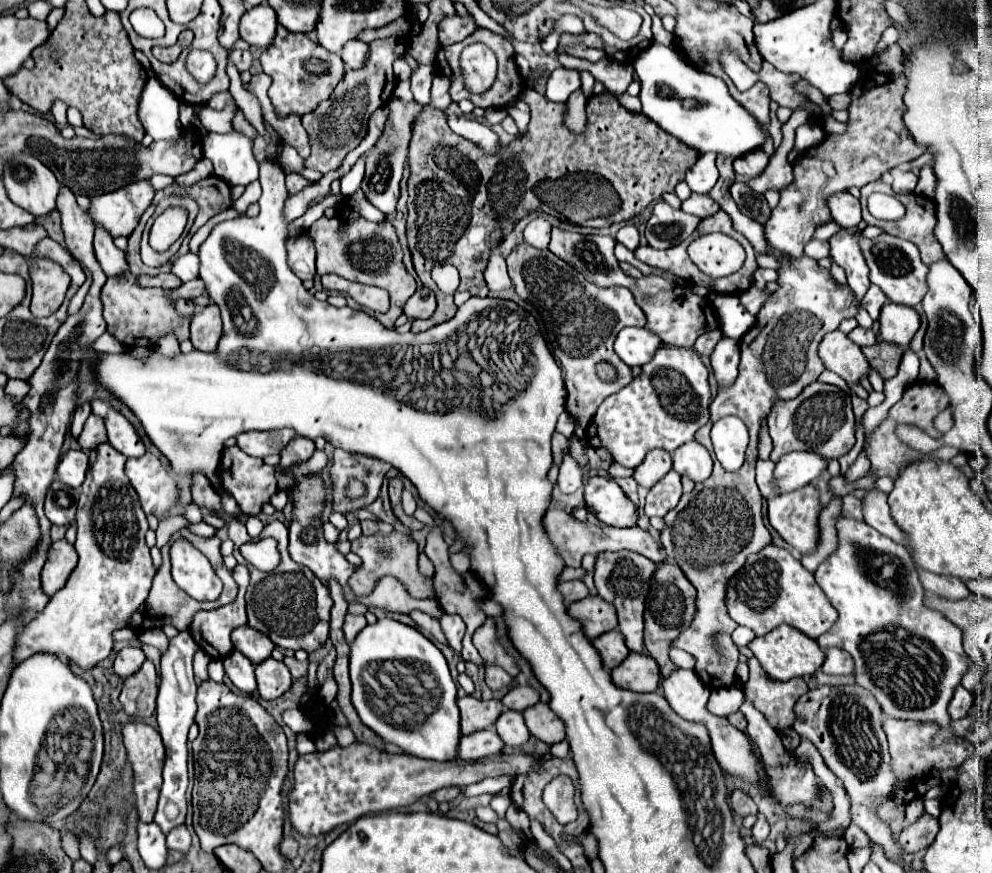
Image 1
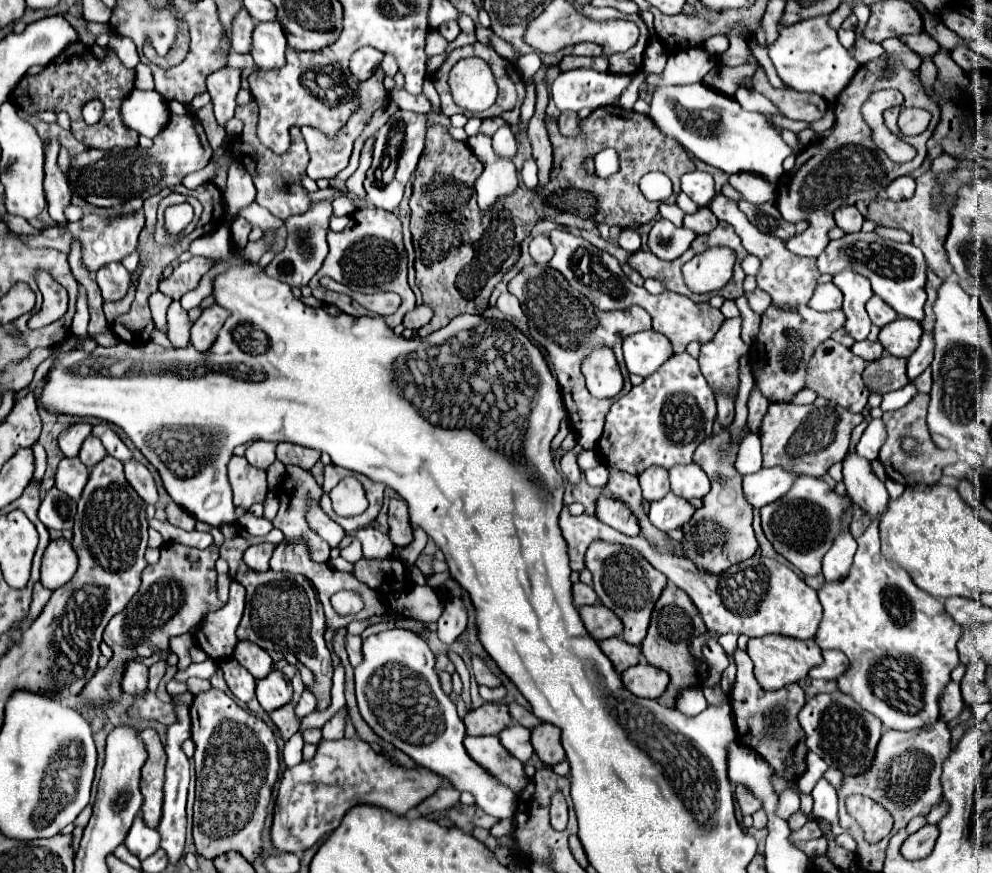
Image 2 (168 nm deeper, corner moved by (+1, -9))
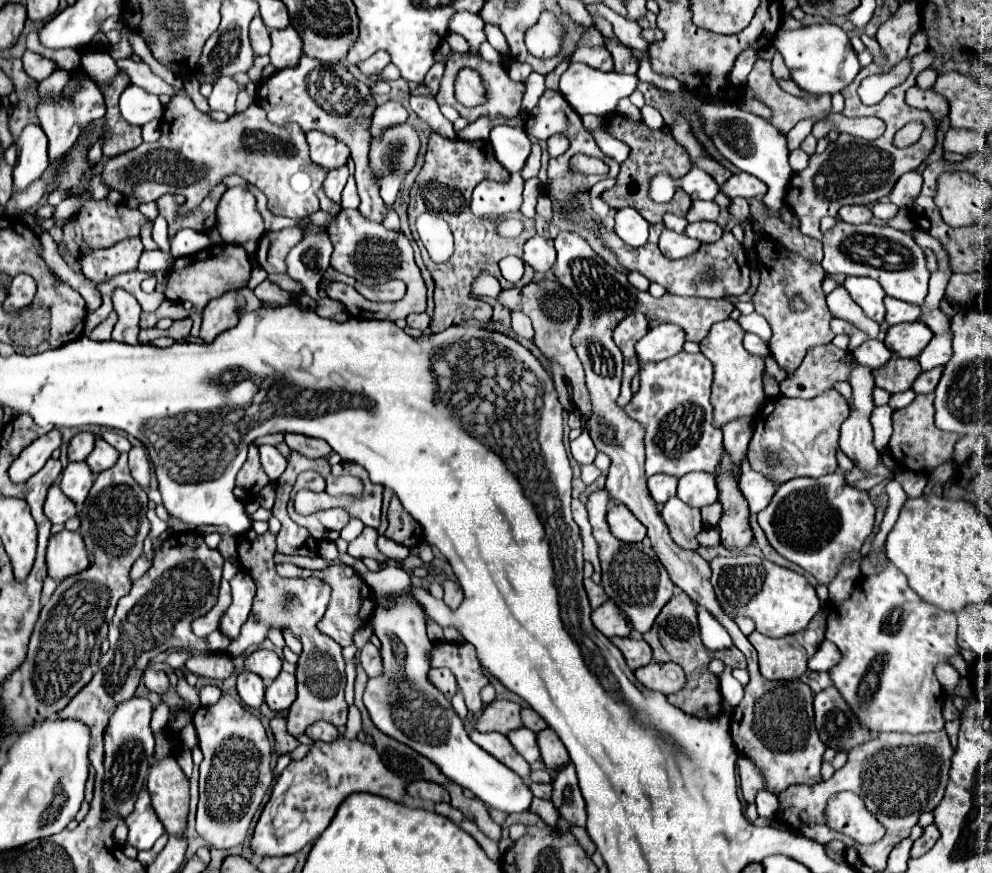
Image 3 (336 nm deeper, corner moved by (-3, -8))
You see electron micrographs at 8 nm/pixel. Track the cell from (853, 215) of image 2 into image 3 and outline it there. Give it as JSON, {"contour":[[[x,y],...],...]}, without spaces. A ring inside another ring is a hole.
{"contour":[[[842,206],[840,218],[850,224],[864,224],[864,222],[870,222],[872,212],[868,206]]]}

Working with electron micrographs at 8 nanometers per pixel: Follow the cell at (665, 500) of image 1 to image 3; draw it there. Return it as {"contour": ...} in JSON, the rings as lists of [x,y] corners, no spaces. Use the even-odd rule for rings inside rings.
{"contour":[[[670,498],[664,508],[662,508],[662,518],[670,528],[672,540],[682,546],[684,550],[696,552],[698,550],[698,540],[696,536],[700,534],[702,520],[700,520],[700,510],[686,506],[680,498]]]}

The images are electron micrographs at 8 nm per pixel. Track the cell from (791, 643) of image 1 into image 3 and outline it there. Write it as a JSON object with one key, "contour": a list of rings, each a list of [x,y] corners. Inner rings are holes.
{"contour":[[[824,604],[822,610],[816,614],[816,618],[810,622],[810,626],[806,630],[800,630],[800,632],[784,636],[784,638],[770,638],[770,636],[764,636],[760,632],[752,632],[748,638],[758,652],[758,662],[760,662],[762,676],[768,678],[768,680],[796,680],[796,678],[800,678],[806,672],[808,660],[814,656],[814,652],[818,650],[818,646],[824,640],[826,616],[828,616],[828,606]]]}

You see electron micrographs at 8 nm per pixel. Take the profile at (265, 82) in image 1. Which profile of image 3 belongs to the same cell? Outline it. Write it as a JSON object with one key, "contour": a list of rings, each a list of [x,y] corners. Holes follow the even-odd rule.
{"contour":[[[176,94],[166,106],[158,142],[140,144],[126,154],[110,158],[102,166],[100,178],[112,190],[120,190],[126,198],[136,196],[142,202],[158,200],[164,194],[182,194],[190,210],[230,174],[238,174],[262,190],[272,214],[300,220],[318,212],[316,192],[322,188],[328,170],[310,160],[308,142],[300,126],[296,130],[272,126],[258,104],[250,104],[226,122],[216,122],[200,112],[188,94]]]}

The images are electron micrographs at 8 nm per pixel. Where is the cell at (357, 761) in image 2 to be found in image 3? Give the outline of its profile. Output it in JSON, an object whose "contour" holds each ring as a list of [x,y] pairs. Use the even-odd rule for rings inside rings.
{"contour":[[[340,736],[334,742],[316,742],[308,756],[290,762],[274,784],[272,796],[264,806],[254,828],[250,848],[256,856],[288,856],[314,842],[334,818],[342,800],[354,792],[370,792],[394,802],[404,796],[404,782],[380,760],[374,746]]]}

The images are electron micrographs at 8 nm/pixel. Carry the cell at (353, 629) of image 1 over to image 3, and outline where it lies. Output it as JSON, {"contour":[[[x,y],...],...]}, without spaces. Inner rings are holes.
{"contour":[[[366,644],[362,650],[360,650],[360,664],[362,668],[366,670],[366,674],[372,678],[372,676],[380,676],[380,670],[382,670],[382,662],[380,662],[380,650],[374,646],[374,644]]]}

